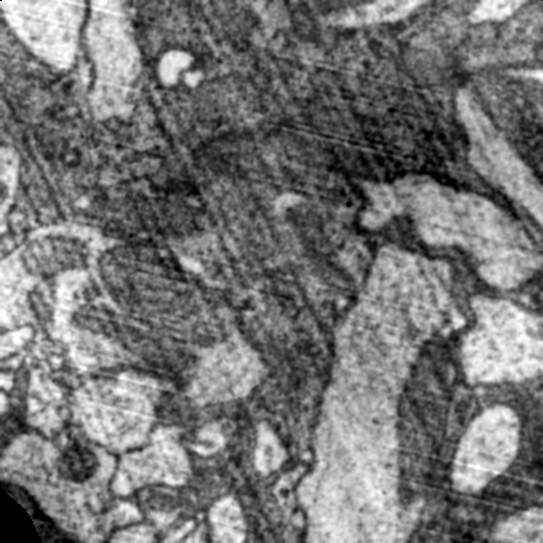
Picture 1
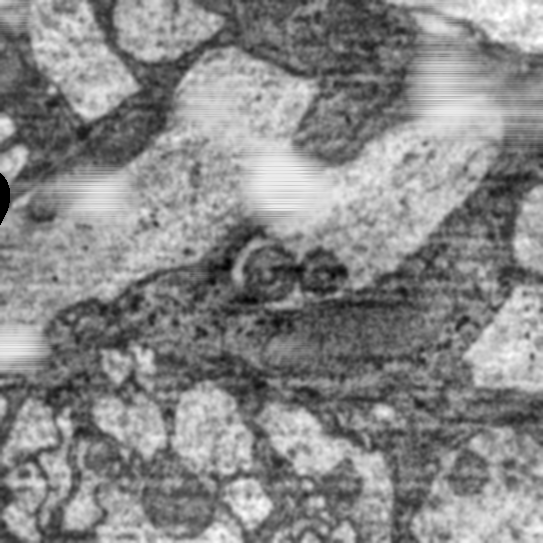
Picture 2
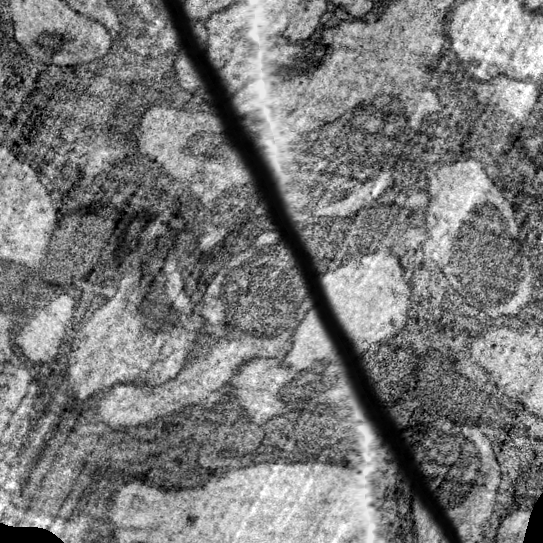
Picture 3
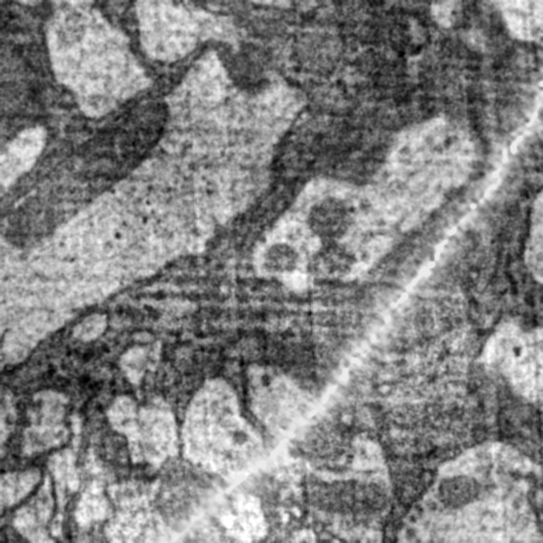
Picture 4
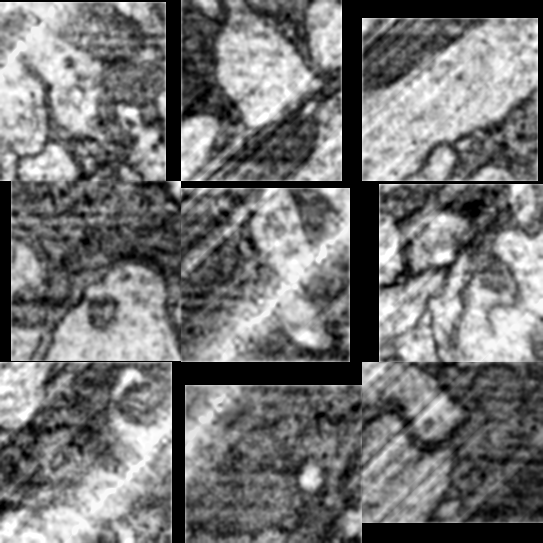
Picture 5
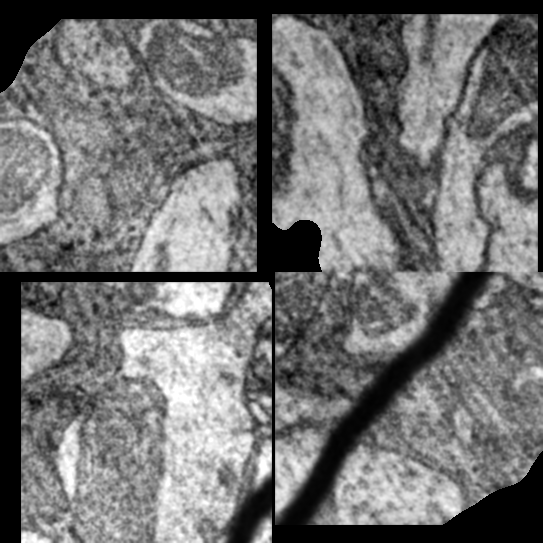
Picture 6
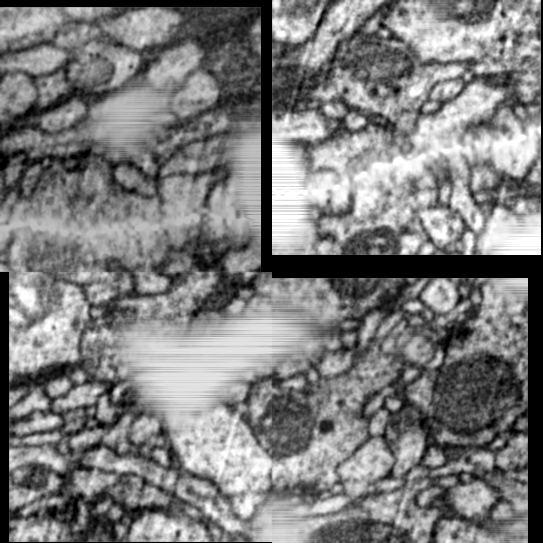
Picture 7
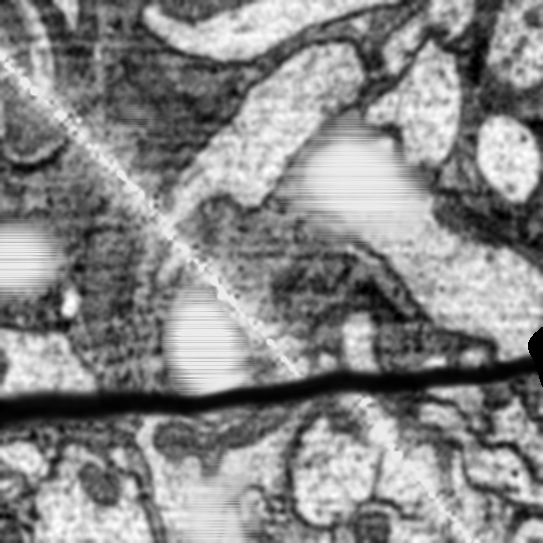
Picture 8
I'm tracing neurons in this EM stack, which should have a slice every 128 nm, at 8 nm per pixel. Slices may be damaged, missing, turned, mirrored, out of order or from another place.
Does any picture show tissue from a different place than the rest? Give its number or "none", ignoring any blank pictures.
7

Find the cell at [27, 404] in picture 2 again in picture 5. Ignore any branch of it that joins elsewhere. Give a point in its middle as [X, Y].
[432, 241]

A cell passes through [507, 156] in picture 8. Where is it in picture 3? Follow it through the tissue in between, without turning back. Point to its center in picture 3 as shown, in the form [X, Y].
[39, 337]

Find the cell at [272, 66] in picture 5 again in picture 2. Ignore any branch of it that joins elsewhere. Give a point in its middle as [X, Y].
[69, 48]

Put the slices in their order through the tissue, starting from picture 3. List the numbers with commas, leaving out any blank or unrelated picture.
3, 6, 8, 1, 5, 4, 2

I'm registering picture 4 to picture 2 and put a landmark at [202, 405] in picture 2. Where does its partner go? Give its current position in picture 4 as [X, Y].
[209, 396]

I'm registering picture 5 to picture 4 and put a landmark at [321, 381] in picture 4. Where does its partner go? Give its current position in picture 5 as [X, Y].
[107, 34]

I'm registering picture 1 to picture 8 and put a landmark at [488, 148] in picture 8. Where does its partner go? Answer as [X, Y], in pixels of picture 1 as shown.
[486, 418]

